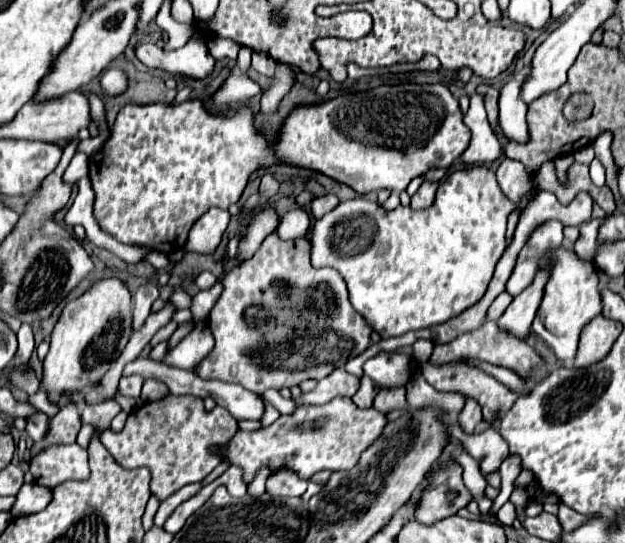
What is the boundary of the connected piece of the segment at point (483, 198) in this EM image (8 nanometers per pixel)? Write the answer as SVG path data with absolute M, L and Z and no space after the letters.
M468 166L448 174L436 192L436 200L426 210L398 206L386 212L378 202L364 198L346 200L312 226L312 264L330 266L340 272L348 284L352 306L364 314L372 330L382 338L402 336L410 330L422 330L448 322L472 308L486 294L494 268L506 248L506 220L512 210L522 210L536 195L532 188L520 204L510 202L498 188L496 174L486 166Z

